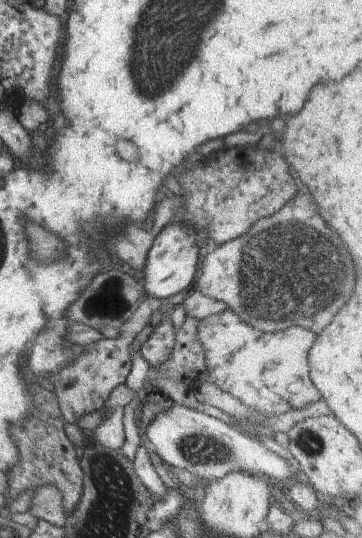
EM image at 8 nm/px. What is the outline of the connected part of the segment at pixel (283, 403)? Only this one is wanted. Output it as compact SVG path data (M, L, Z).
M229 308L199 320L197 337L205 351L209 382L225 393L263 414L283 415L289 409L303 409L321 399L309 379L307 353L315 333L303 327L263 333L241 320Z

